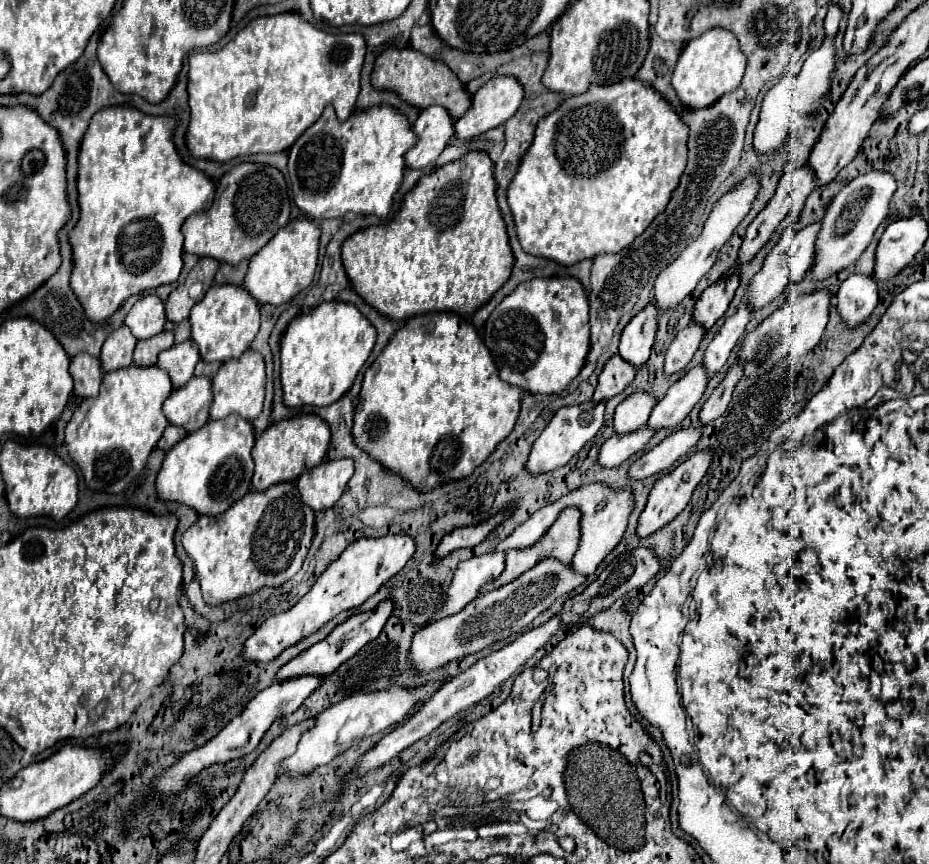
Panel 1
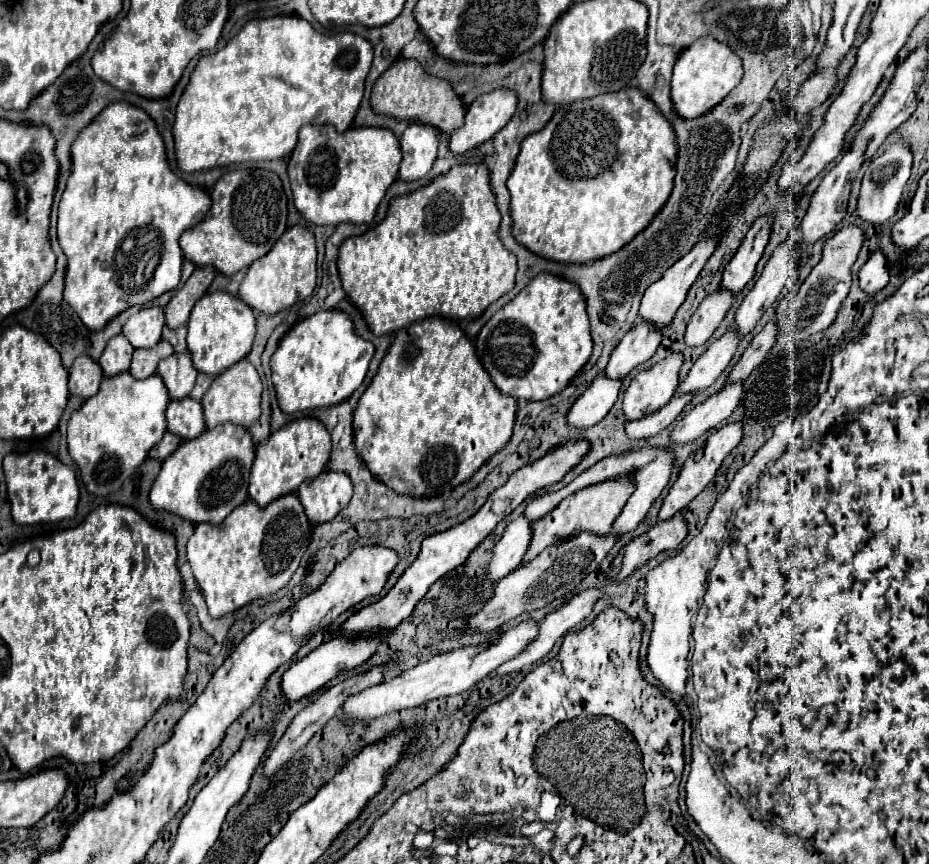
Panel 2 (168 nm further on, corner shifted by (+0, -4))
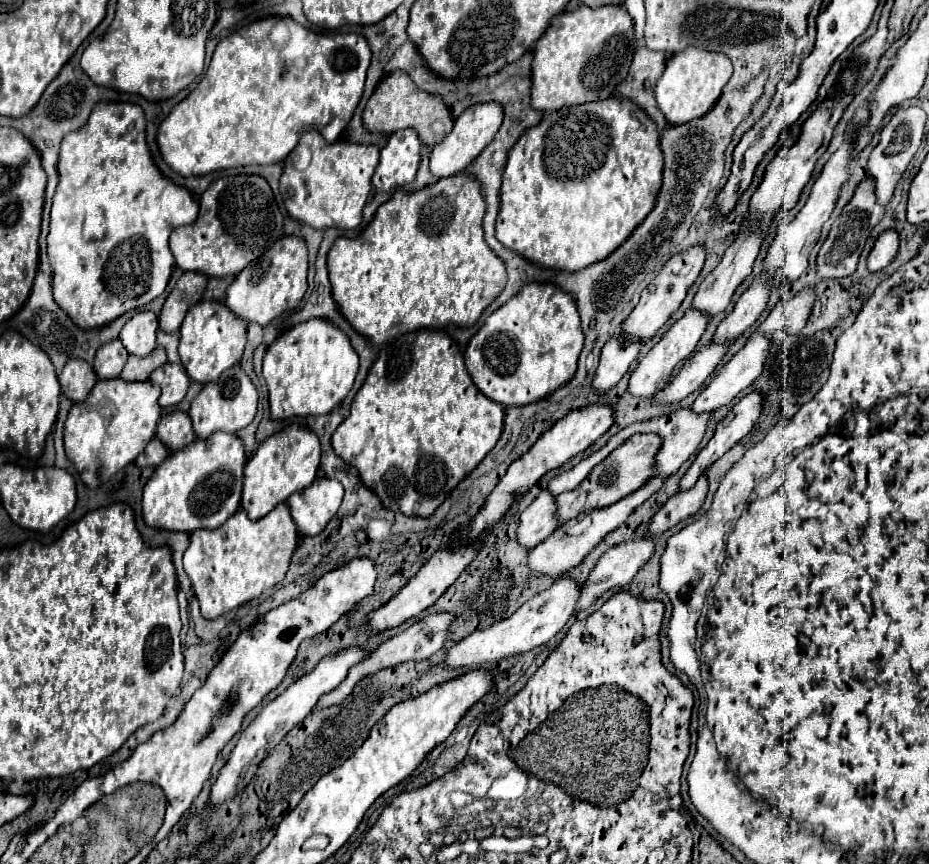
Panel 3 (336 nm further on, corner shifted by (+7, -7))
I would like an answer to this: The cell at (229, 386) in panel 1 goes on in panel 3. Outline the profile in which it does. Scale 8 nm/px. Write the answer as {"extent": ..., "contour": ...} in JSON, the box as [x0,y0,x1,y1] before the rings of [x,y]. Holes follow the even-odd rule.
{"extent":[189,365,257,439],"contour":[[[233,365],[217,381],[207,383],[201,389],[201,393],[193,399],[189,409],[189,417],[193,421],[195,435],[199,439],[205,439],[215,431],[237,433],[253,421],[255,413],[257,413],[257,389],[247,377],[247,373],[241,369],[241,365]]]}

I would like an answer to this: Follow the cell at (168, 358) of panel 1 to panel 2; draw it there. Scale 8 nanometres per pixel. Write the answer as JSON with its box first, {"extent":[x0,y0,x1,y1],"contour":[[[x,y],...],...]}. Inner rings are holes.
{"extent":[158,352,196,400],"contour":[[[188,352],[172,354],[158,364],[158,376],[164,380],[172,400],[186,398],[196,382],[196,368]]]}

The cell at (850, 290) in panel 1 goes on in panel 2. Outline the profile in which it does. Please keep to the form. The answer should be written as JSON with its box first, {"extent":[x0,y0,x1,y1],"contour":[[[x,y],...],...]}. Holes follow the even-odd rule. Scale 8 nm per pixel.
{"extent":[858,250,890,292],"contour":[[[876,250],[876,252],[868,258],[868,262],[860,268],[858,276],[860,276],[860,286],[870,288],[868,292],[882,290],[882,288],[888,284],[888,280],[890,280],[888,260],[886,260],[884,252]]]}

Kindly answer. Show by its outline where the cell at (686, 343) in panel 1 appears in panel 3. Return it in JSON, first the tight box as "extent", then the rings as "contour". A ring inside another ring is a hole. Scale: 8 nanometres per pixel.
{"extent":[691,233,763,317],"contour":[[[741,233],[741,235],[737,237],[737,241],[725,251],[721,263],[705,277],[705,281],[701,283],[697,295],[693,297],[693,305],[691,305],[691,307],[697,309],[699,313],[709,313],[709,317],[715,317],[715,315],[723,313],[723,311],[727,309],[727,305],[729,305],[729,301],[731,301],[735,289],[743,283],[745,277],[751,275],[753,261],[755,261],[755,257],[757,257],[757,253],[759,253],[761,241],[763,241],[763,235],[761,235],[761,233],[751,233],[751,235]]]}

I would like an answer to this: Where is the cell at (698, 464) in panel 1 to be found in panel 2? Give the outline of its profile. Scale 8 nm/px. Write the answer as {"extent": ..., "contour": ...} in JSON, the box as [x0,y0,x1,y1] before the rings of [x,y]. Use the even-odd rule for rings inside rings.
{"extent":[658,422,744,520],"contour":[[[730,422],[730,424],[724,424],[722,428],[718,428],[716,432],[712,432],[712,434],[708,436],[704,448],[700,448],[698,452],[694,452],[694,454],[686,460],[686,464],[684,464],[682,470],[680,470],[678,480],[676,480],[674,486],[670,488],[668,496],[664,498],[664,504],[662,504],[660,514],[658,514],[660,520],[672,518],[678,510],[686,508],[686,506],[688,506],[688,504],[704,490],[704,486],[708,486],[708,482],[716,476],[716,472],[718,472],[718,468],[720,468],[720,464],[722,464],[722,460],[724,460],[724,458],[740,444],[740,440],[742,440],[742,430],[744,430],[742,422]]]}

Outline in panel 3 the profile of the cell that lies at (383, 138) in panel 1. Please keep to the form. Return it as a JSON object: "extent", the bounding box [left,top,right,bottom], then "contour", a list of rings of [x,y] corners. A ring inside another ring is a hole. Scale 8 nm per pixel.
{"extent":[281,131,381,229],"contour":[[[305,131],[299,139],[301,145],[311,149],[311,163],[307,169],[297,171],[293,161],[285,159],[281,175],[281,197],[291,217],[315,229],[355,229],[363,219],[363,207],[375,193],[371,177],[379,163],[381,149],[377,145],[363,145],[351,141],[327,143],[317,131]]]}

